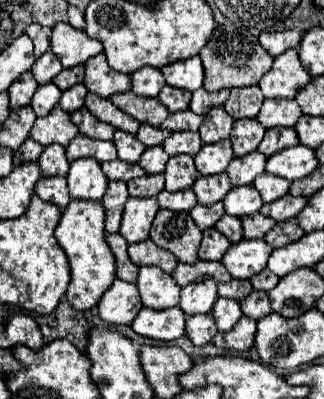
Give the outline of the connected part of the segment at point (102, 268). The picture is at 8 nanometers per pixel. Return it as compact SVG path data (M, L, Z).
M71 200L69 206L63 210L63 216L55 228L55 238L65 250L71 264L71 282L65 296L75 310L93 308L101 300L103 292L115 280L115 260L111 248L105 242L103 220L105 220L105 208L101 202Z

